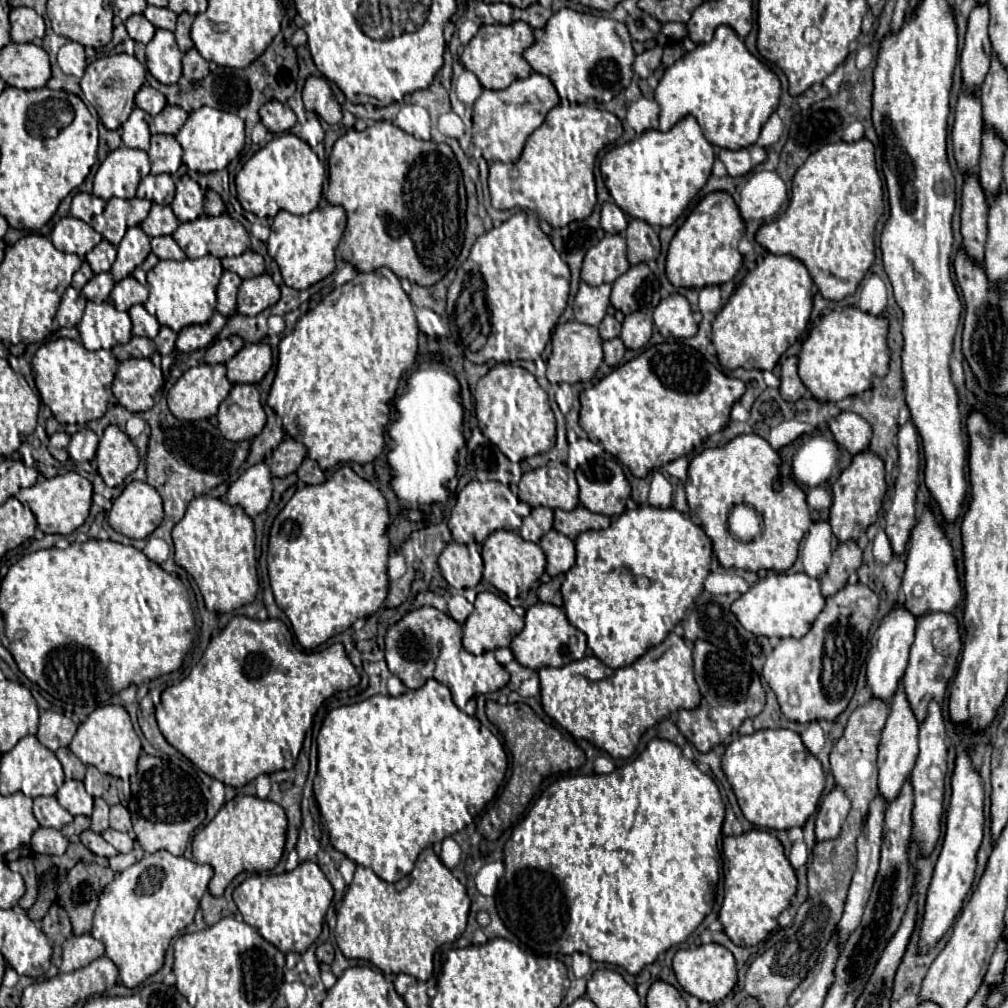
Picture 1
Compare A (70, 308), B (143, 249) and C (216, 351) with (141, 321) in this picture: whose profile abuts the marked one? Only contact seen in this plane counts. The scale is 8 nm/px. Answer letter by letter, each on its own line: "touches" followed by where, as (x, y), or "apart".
A: apart
B: apart
C: apart

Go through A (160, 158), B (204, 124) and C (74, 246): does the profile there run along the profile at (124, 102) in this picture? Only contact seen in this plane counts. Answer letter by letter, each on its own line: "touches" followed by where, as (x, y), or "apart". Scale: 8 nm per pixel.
A: apart
B: apart
C: apart

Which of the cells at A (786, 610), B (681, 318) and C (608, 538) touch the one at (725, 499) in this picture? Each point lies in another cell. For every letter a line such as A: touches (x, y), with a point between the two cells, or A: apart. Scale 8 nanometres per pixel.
A: touches (779, 571)
B: apart
C: touches (707, 535)

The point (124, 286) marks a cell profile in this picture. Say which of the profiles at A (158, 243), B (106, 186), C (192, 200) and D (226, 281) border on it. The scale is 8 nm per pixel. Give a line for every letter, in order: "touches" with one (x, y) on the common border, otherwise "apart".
A: apart
B: apart
C: apart
D: apart

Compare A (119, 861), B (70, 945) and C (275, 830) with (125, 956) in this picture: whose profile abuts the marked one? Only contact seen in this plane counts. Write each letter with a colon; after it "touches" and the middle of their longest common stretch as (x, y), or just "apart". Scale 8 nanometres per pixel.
A: touches (124, 869)
B: touches (100, 942)
C: touches (210, 866)

